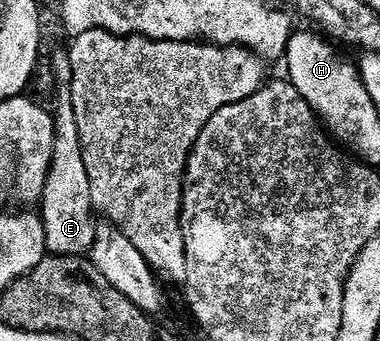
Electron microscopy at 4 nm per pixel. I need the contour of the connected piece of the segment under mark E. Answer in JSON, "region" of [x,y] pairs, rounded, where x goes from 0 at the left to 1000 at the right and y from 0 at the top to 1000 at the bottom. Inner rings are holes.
{"region":[[[155,152],[134,185],[139,208],[137,284],[124,296],[126,317],[142,340],[150,396],[137,443],[137,490],[129,496],[126,534],[118,540],[108,587],[108,639],[121,674],[124,730],[142,751],[221,751],[232,745],[255,704],[261,669],[239,525],[229,510],[218,431],[205,405],[205,355],[192,296],[192,196],[179,152]],[[187,402],[187,408],[171,408]]]}

